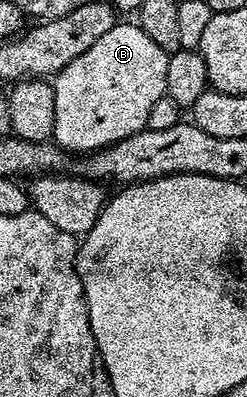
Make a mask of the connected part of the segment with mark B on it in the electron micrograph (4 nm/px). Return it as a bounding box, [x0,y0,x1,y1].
[52,21,170,153]

